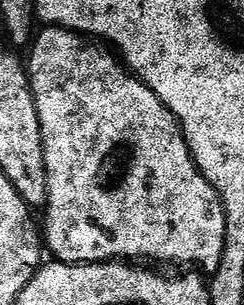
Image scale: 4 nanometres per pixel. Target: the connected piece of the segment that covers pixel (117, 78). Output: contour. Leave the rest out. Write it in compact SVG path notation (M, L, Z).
M47 25L44 28L43 32L40 30L34 36L33 42L30 44L31 59L29 58L27 63L27 74L31 77L31 92L37 105L37 117L41 121L45 169L49 181L49 193L45 208L48 223L44 222L41 227L46 250L50 254L52 251L55 254L52 256L61 263L109 263L156 259L159 263L192 263L195 266L192 268L203 273L218 271L223 260L223 250L227 244L227 214L223 208L223 202L219 199L219 194L213 189L213 185L209 185L207 178L199 172L191 150L187 148L183 129L179 126L179 120L176 119L175 114L159 100L157 93L150 91L137 76L131 74L130 70L106 46L90 47L87 44L90 42L84 36L69 32L64 27Z

